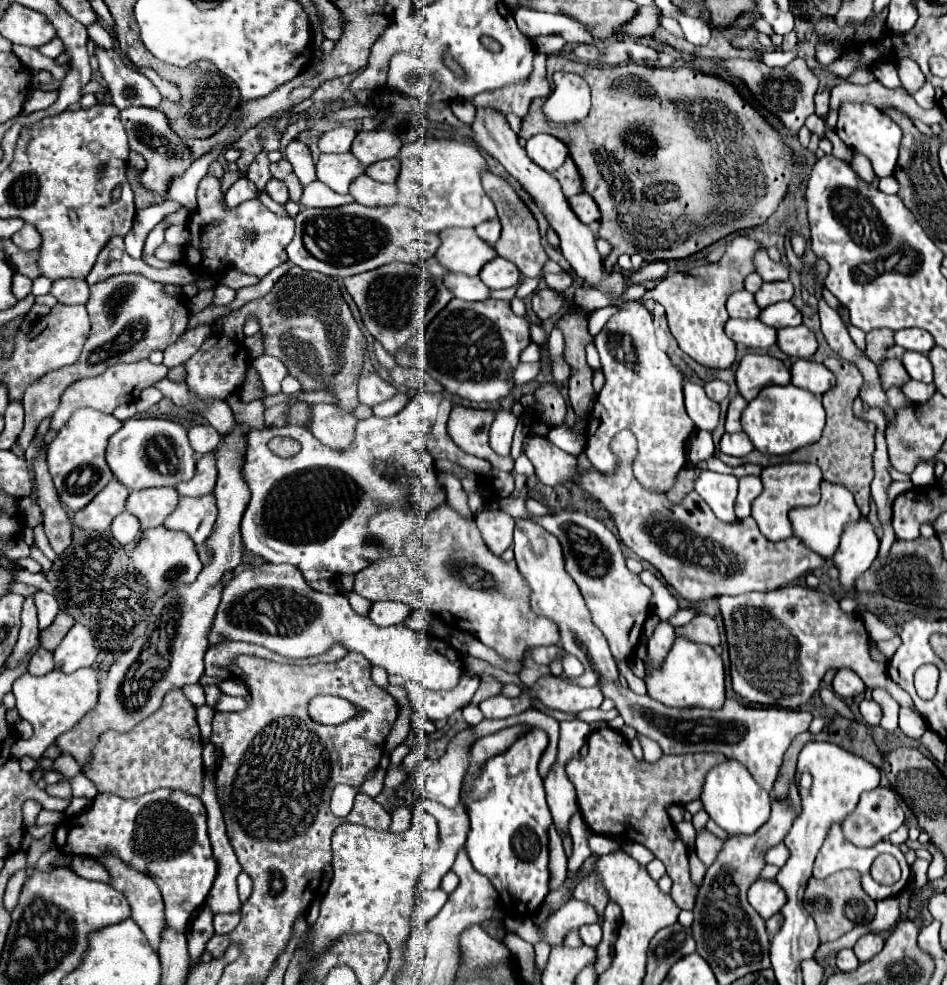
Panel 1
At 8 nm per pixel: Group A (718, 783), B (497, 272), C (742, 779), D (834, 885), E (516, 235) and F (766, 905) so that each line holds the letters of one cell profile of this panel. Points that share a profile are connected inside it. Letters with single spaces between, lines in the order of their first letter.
A C
B
D
E
F

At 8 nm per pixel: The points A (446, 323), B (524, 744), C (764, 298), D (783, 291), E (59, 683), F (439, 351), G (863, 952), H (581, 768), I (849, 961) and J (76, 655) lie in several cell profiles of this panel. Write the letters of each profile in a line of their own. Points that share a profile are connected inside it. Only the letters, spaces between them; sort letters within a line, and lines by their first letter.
A F
B
C D
E
G
H
I
J

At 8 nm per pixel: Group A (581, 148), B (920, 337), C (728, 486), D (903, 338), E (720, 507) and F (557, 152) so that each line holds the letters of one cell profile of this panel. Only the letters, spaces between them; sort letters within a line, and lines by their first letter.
A
B D
C E
F

